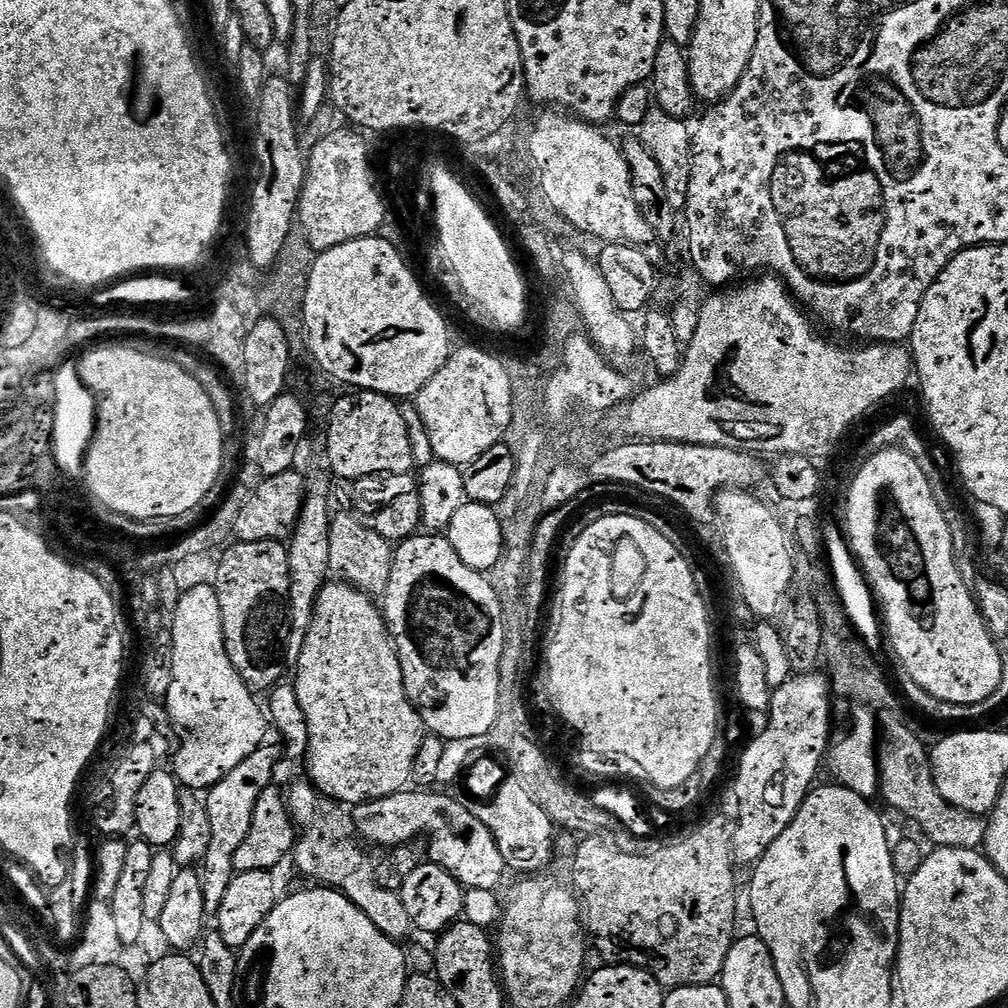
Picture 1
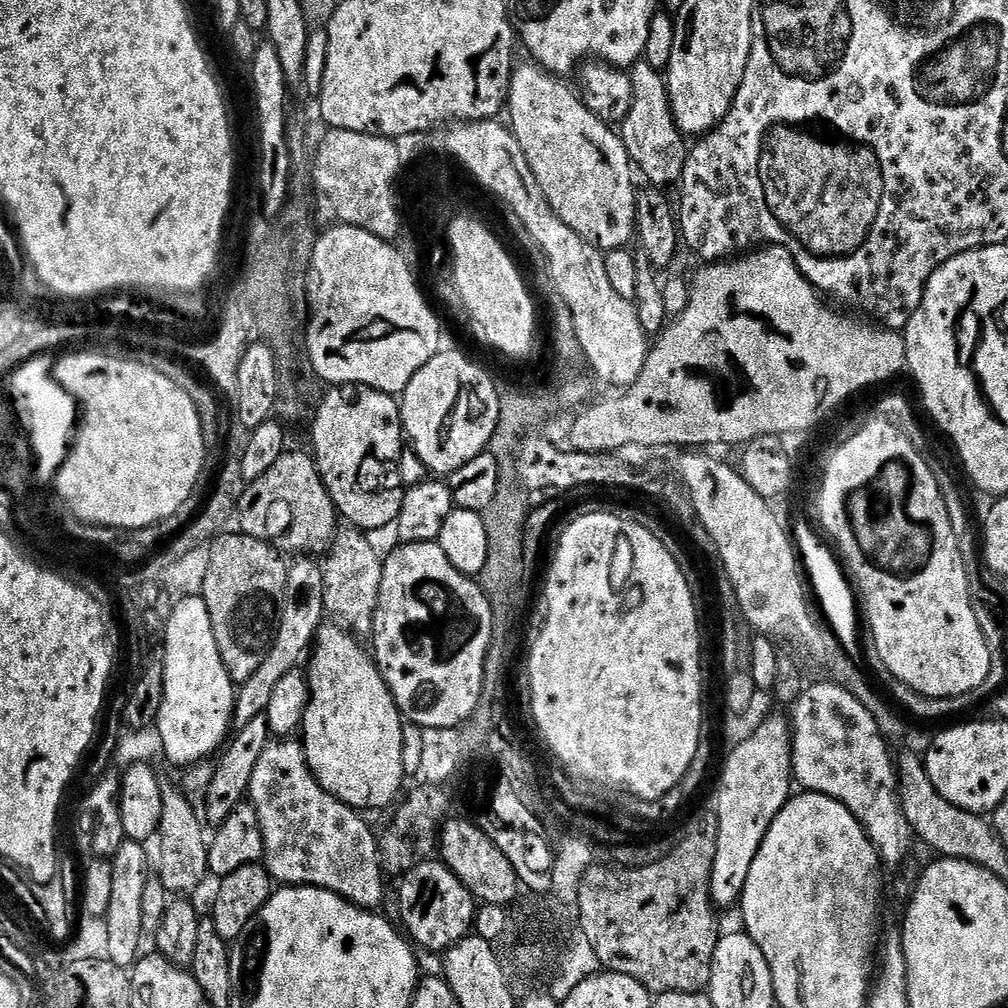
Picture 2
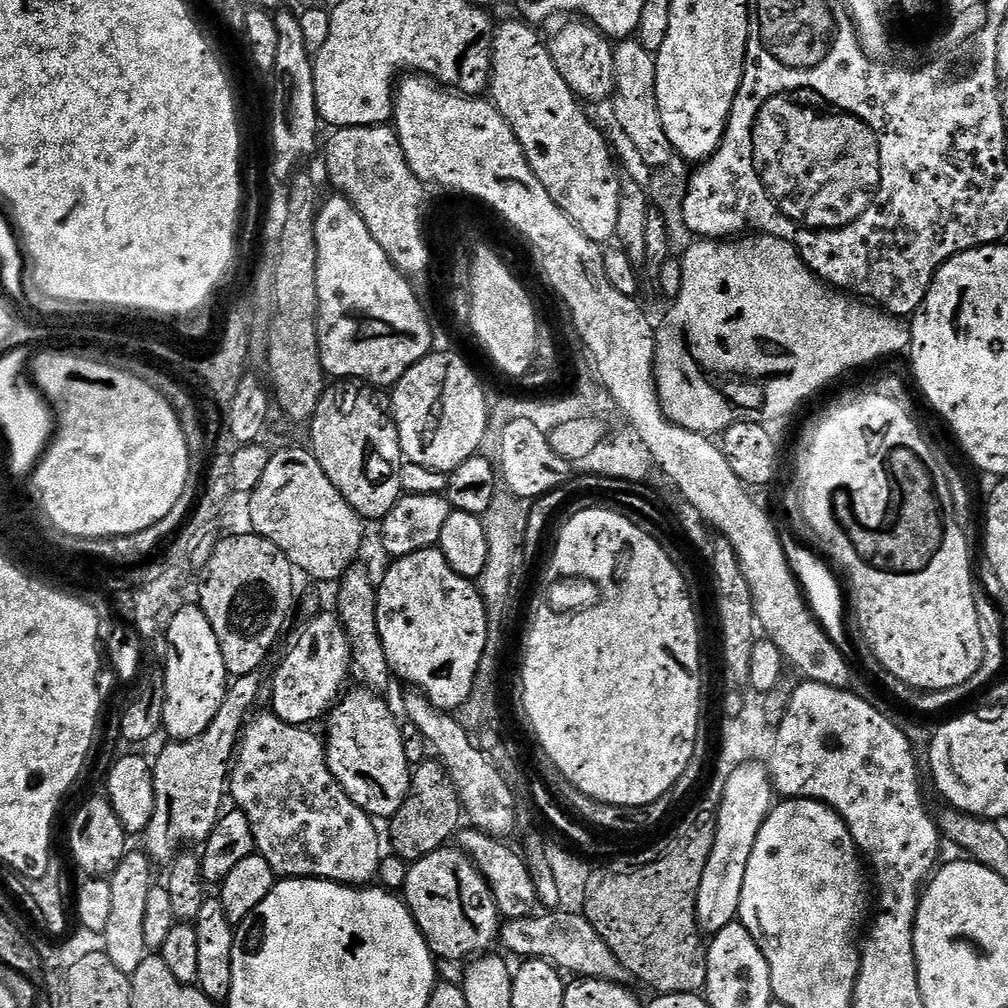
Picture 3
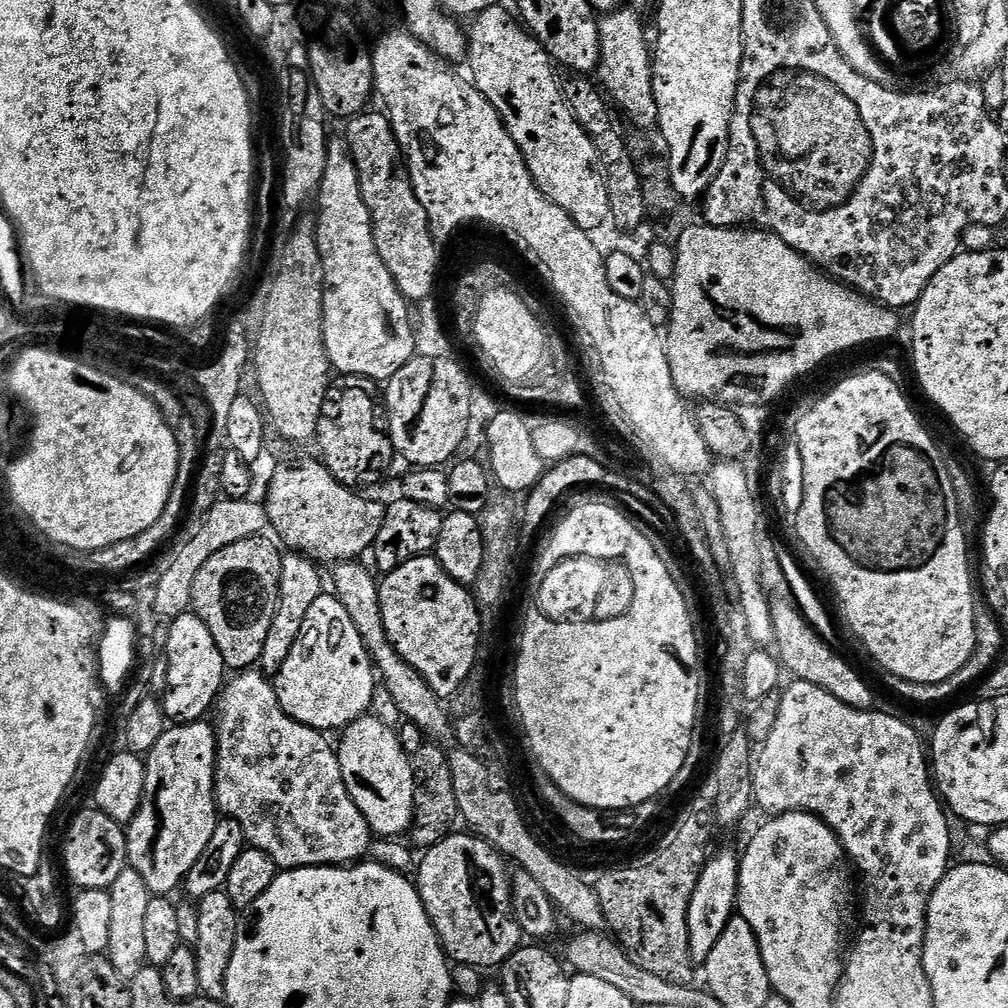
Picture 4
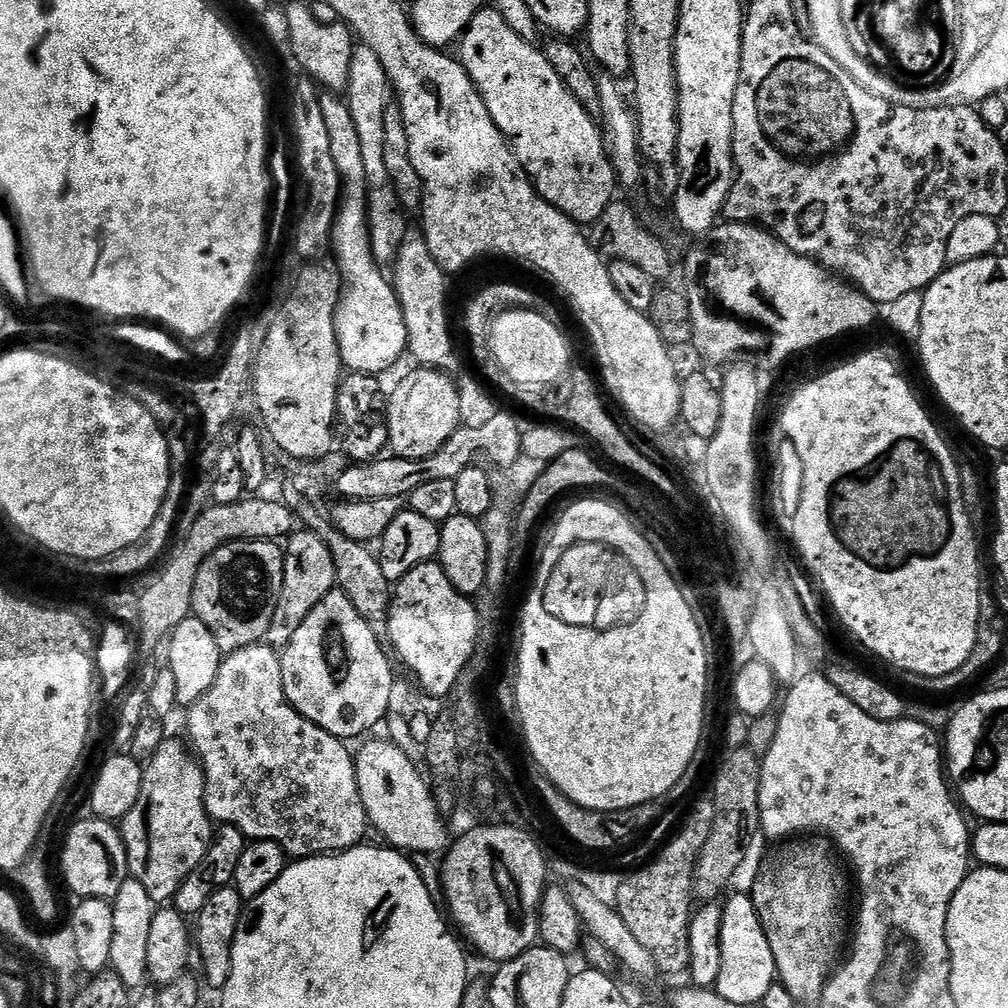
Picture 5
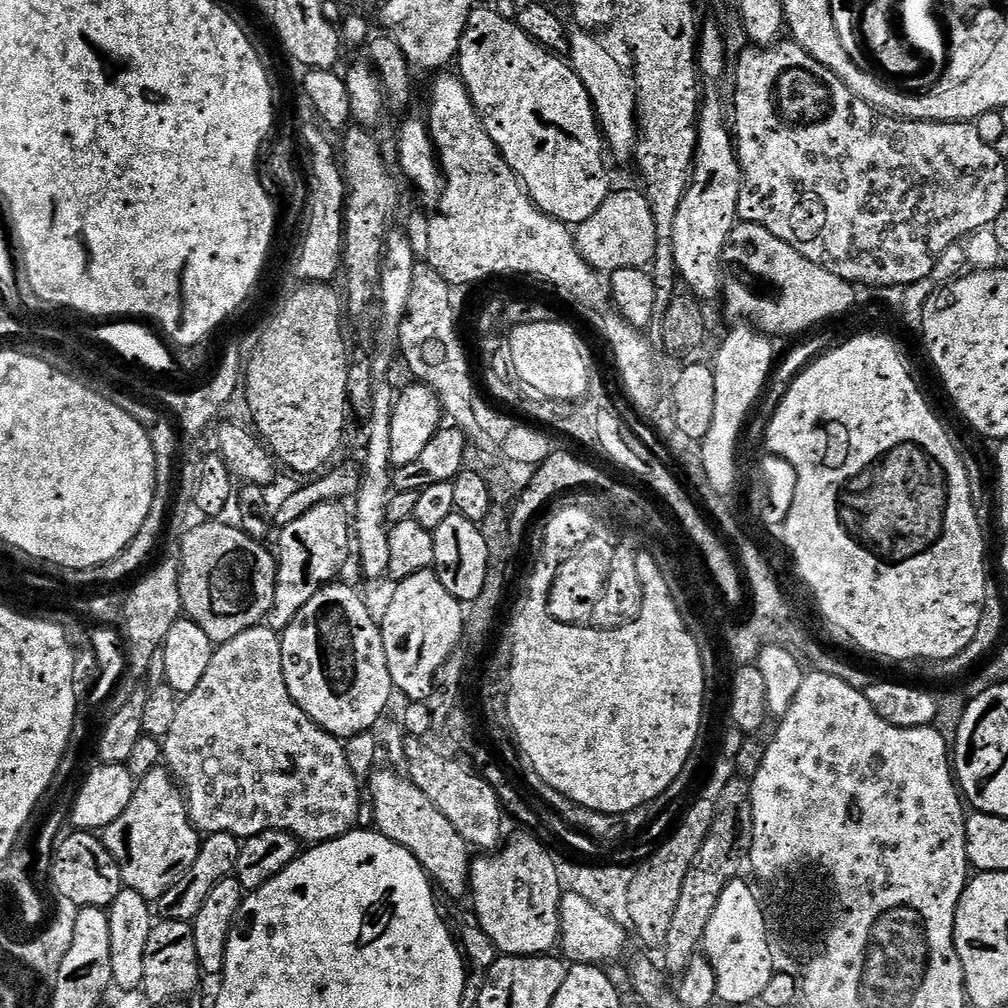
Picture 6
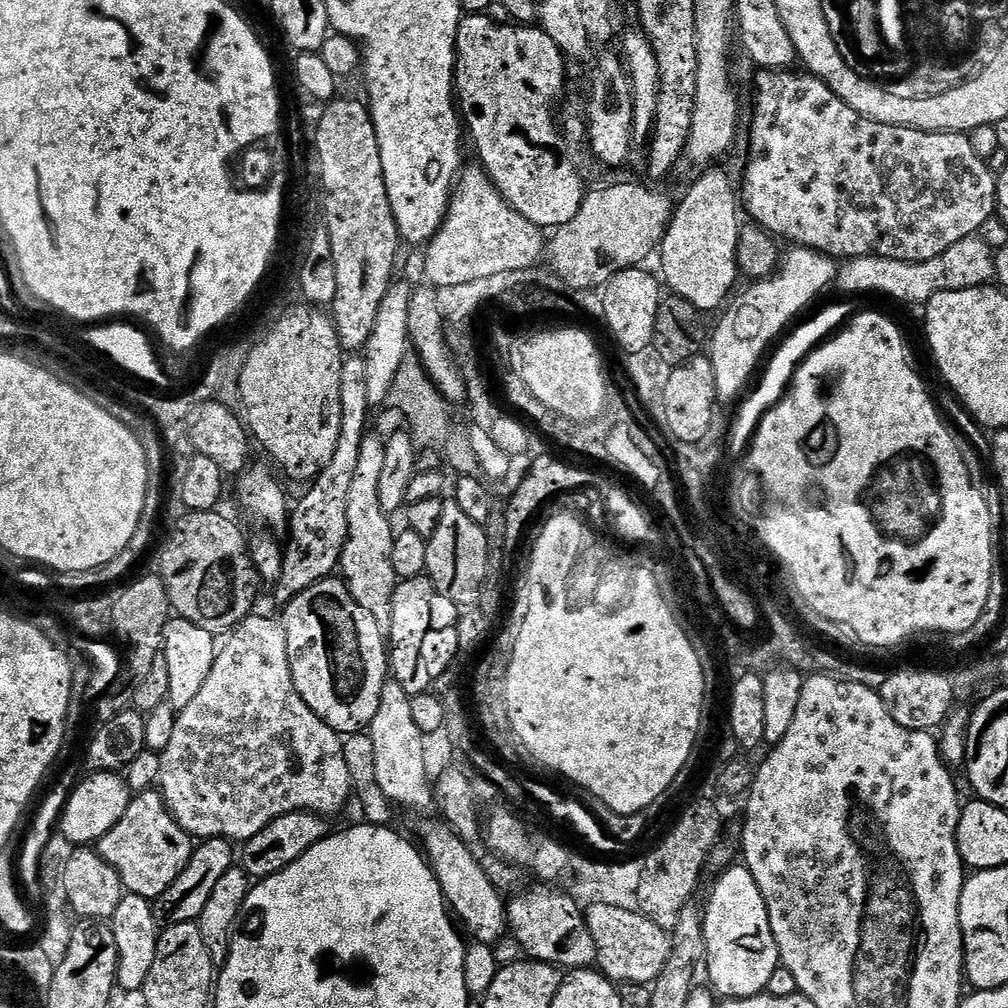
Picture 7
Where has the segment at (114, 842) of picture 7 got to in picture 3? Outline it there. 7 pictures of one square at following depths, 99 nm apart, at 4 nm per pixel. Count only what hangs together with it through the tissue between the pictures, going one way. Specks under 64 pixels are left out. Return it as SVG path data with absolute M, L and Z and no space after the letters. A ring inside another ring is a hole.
M259 671L235 677L228 689L228 699L212 725L193 740L172 740L155 759L152 778L156 787L156 809L148 828L142 833L142 840L148 843L146 852L153 861L176 860L182 850L189 847L187 844L203 845L216 828L216 821L222 815L220 803L226 800L230 765L242 732L240 719L247 714L248 704L254 703L260 692L260 677Z

